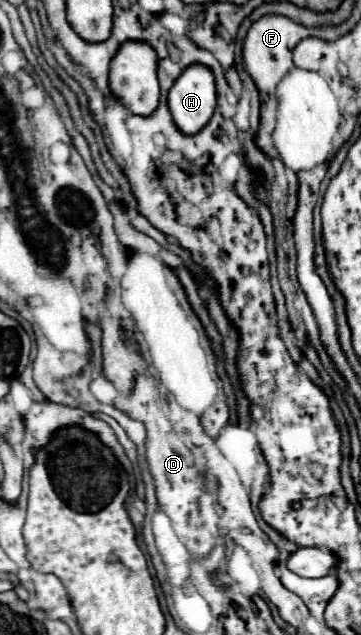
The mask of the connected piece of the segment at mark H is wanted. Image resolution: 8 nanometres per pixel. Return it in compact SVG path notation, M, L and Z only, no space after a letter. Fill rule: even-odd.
M189 65L169 89L169 109L175 125L187 133L199 133L211 119L217 105L215 77L209 67Z

